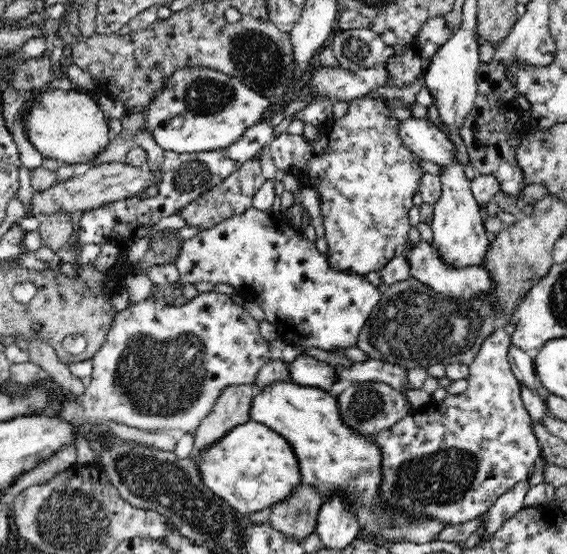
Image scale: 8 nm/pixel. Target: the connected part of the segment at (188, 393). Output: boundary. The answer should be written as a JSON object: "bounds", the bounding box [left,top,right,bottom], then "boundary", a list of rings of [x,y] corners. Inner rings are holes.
{"bounds":[55,264,271,464],"boundary":[[[174,264],[153,265],[146,269],[148,277],[151,279],[154,288],[157,289],[153,294],[153,298],[146,298],[142,302],[132,303],[130,302],[127,307],[115,314],[114,321],[110,324],[107,331],[106,343],[102,345],[102,348],[94,357],[92,357],[92,382],[84,394],[79,396],[66,396],[65,400],[62,399],[62,407],[60,411],[57,411],[55,415],[66,420],[69,425],[72,425],[78,429],[78,443],[74,443],[76,448],[76,462],[79,464],[89,464],[94,462],[94,452],[89,446],[89,442],[84,438],[81,429],[84,425],[90,425],[90,427],[98,427],[98,425],[106,425],[109,423],[120,423],[120,425],[126,425],[126,427],[132,427],[147,431],[148,433],[156,433],[159,431],[165,432],[167,430],[177,429],[182,432],[190,432],[197,429],[201,422],[213,411],[214,405],[216,405],[218,397],[222,395],[222,391],[226,387],[242,386],[246,384],[254,384],[256,375],[262,370],[264,364],[268,364],[271,361],[269,343],[264,340],[264,337],[260,334],[258,328],[258,320],[255,320],[250,316],[250,313],[245,310],[244,306],[236,304],[231,295],[220,292],[200,292],[194,299],[188,300],[181,306],[174,306],[174,304],[166,304],[164,302],[164,287],[175,283],[179,280],[179,271]]]}

